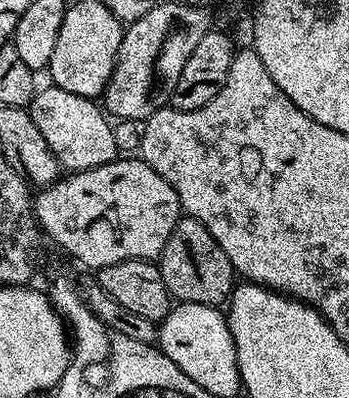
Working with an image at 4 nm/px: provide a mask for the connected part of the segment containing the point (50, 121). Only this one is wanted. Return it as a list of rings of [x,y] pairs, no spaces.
[[[47,84],[44,90],[42,87],[29,103],[33,124],[41,130],[41,136],[45,136],[64,171],[97,168],[101,164],[114,162],[117,157],[115,134],[107,123],[108,115],[95,105],[92,99],[65,92],[65,88],[54,84]]]

